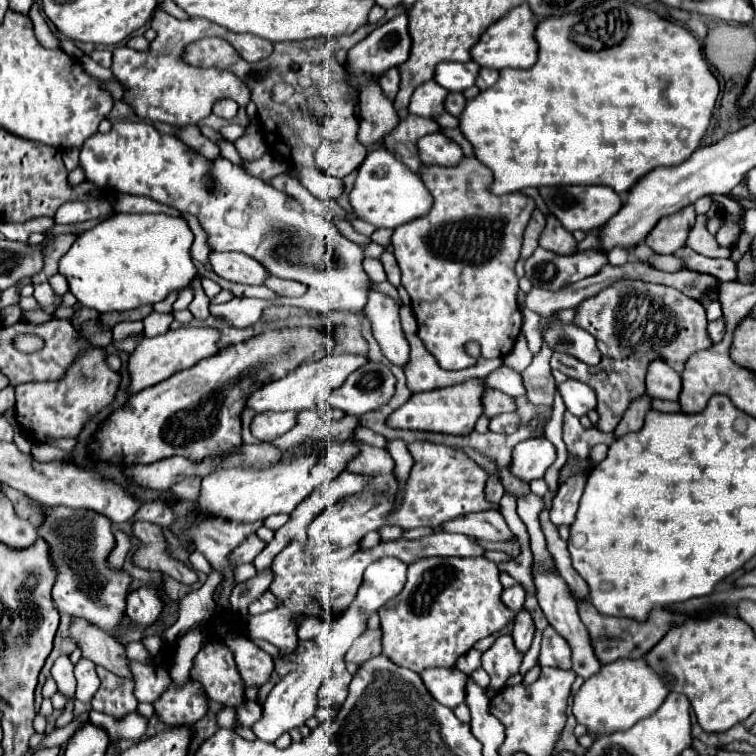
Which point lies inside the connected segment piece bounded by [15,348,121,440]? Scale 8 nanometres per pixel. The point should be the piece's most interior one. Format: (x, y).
(58, 408)

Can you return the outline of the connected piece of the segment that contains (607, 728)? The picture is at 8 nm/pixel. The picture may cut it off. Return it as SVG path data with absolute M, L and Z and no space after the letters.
M615 660L605 664L595 676L585 680L581 690L573 696L573 716L587 728L589 734L607 736L617 730L631 728L637 720L651 716L663 704L669 690L643 660Z

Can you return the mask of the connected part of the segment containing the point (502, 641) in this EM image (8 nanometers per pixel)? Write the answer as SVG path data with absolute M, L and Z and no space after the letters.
M499 636L495 640L495 644L487 652L483 652L483 656L481 656L483 668L491 678L491 688L501 690L505 680L519 672L521 660L523 660L523 656L521 656L521 652L517 652L513 638Z

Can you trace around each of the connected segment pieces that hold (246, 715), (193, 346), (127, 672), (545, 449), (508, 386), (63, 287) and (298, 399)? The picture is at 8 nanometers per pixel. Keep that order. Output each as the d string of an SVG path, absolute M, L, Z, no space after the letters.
M247 696L245 704L237 708L239 728L235 732L241 734L245 740L255 740L255 734L251 732L251 724L255 724L255 720L259 720L259 716L261 716L261 706L257 704L257 698Z
M185 326L179 330L169 330L167 334L155 336L155 338L143 338L143 342L139 344L139 348L129 356L129 394L135 394L143 388L155 386L163 380L167 380L169 376L191 368L195 364L199 364L203 358L209 358L211 354L217 352L217 338L219 332L213 328L193 328L193 326Z
M73 618L71 638L77 642L85 658L107 668L109 672L115 672L117 676L131 676L131 680L135 682L135 676L129 668L131 660L127 658L125 646L121 642L107 636L103 630L93 628L93 624L83 618Z
M529 438L513 448L511 474L523 482L543 478L547 468L555 462L555 446L547 438Z
M501 366L495 372L491 372L487 378L483 378L483 384L487 388L497 388L505 394L511 394L511 398L519 398L525 396L525 386L521 382L521 374L517 374L515 370Z
M57 272L55 276L51 276L51 278L49 278L49 284L51 284L51 286L53 286L53 290L55 290L57 294L61 294L61 296L63 296L63 294L69 290L67 278L65 278L63 274L59 274L59 272Z
M327 354L325 358L321 358L317 362L305 362L297 370L287 374L285 378L271 380L271 382L263 384L261 388L257 388L255 392L251 392L251 398L247 398L245 408L253 410L257 414L261 414L261 412L287 412L287 410L301 412L301 410L313 408L317 402L317 396L329 394L331 390L339 388L347 380L347 376L353 370L361 368L365 362L367 362L367 358L353 356L353 354L343 354L343 356Z

